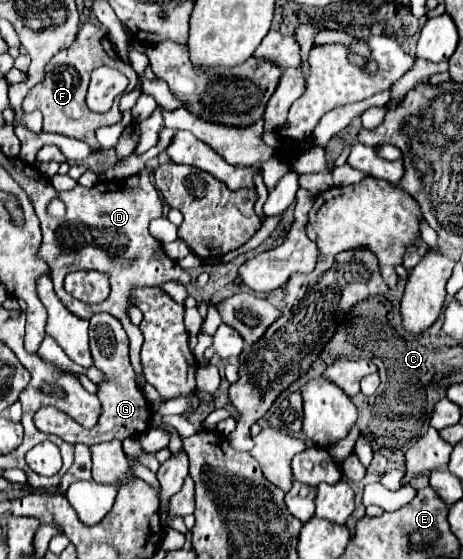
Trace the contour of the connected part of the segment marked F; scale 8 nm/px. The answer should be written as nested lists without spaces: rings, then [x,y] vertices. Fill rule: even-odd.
[[[86,21],[86,23],[80,25],[74,43],[70,47],[62,49],[60,53],[56,53],[50,59],[50,63],[44,67],[44,79],[28,91],[22,109],[40,109],[42,115],[44,115],[44,131],[76,137],[80,141],[86,141],[94,151],[102,151],[102,147],[98,145],[98,141],[94,137],[94,131],[98,127],[102,127],[102,125],[118,123],[122,119],[122,115],[118,111],[118,103],[114,103],[112,109],[106,115],[96,115],[86,105],[86,91],[88,91],[88,83],[90,83],[90,73],[92,73],[92,69],[96,69],[100,65],[118,69],[130,79],[126,93],[136,87],[134,69],[120,61],[120,57],[116,55],[114,47],[110,45],[108,33],[102,27],[94,25],[92,21]]]

